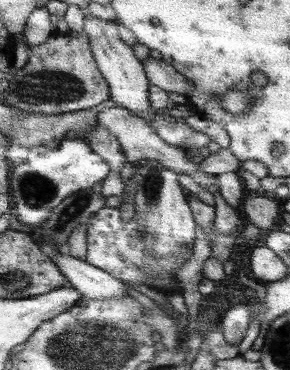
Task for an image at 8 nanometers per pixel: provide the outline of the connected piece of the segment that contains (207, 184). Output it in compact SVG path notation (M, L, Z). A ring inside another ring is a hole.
M111 107L104 108L98 114L97 122L100 123L100 127L104 127L104 129L112 133L112 136L116 137L116 140L118 140L122 152L126 157L129 169L137 160L148 158L148 160L156 160L156 162L160 162L162 166L165 166L171 171L175 171L177 175L190 176L190 178L193 178L200 186L208 189L212 194L214 194L217 190L217 187L214 186L214 184L216 184L216 175L202 172L198 168L199 164L193 163L190 159L188 159L185 149L178 148L164 142L164 140L162 140L157 133L154 132L154 129L145 119L130 113L128 110Z

